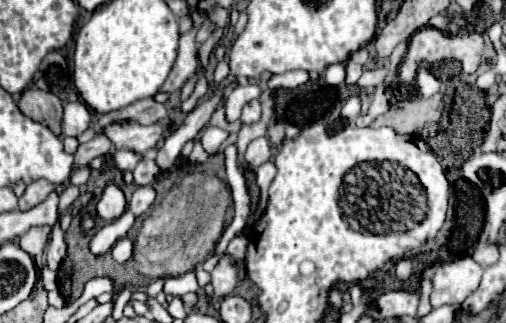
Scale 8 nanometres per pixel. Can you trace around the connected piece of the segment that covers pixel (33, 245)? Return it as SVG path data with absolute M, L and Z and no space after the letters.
M49 226L31 228L27 234L21 236L19 246L21 246L25 252L29 252L29 256L31 256L35 262L43 262L43 250L45 250L45 246L47 246L49 234L51 234L51 228L49 228Z

